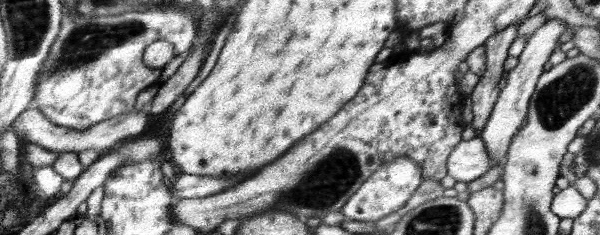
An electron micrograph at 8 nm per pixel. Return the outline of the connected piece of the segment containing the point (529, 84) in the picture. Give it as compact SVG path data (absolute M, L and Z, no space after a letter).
M549 18L543 26L539 27L532 36L526 40L525 47L519 55L519 63L515 68L508 71L505 87L500 90L497 101L492 109L491 115L483 127L481 139L485 142L488 149L492 165L496 166L510 149L510 143L514 135L522 129L523 122L526 121L526 115L529 113L530 99L537 92L539 78L545 71L543 65L548 61L549 56L556 47L561 44L562 33L568 29L567 21L561 19Z

